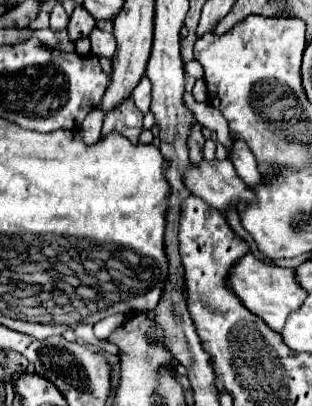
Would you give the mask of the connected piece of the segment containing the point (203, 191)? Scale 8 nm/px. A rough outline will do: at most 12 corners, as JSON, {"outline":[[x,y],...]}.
{"outline":[[225,161],[189,165],[185,187],[225,213],[253,191]]}

